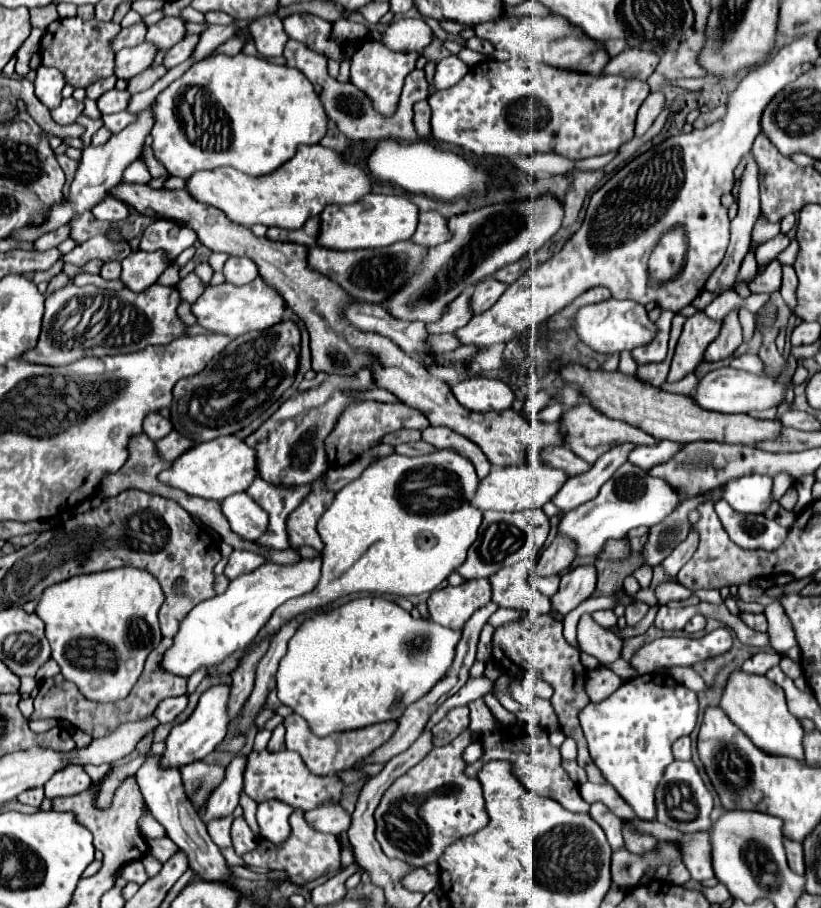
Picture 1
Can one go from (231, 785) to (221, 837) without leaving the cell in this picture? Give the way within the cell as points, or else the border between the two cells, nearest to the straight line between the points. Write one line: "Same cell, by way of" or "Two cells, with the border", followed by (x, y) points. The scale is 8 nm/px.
Two cells, with the border (207, 824), (211, 819), (232, 815)

